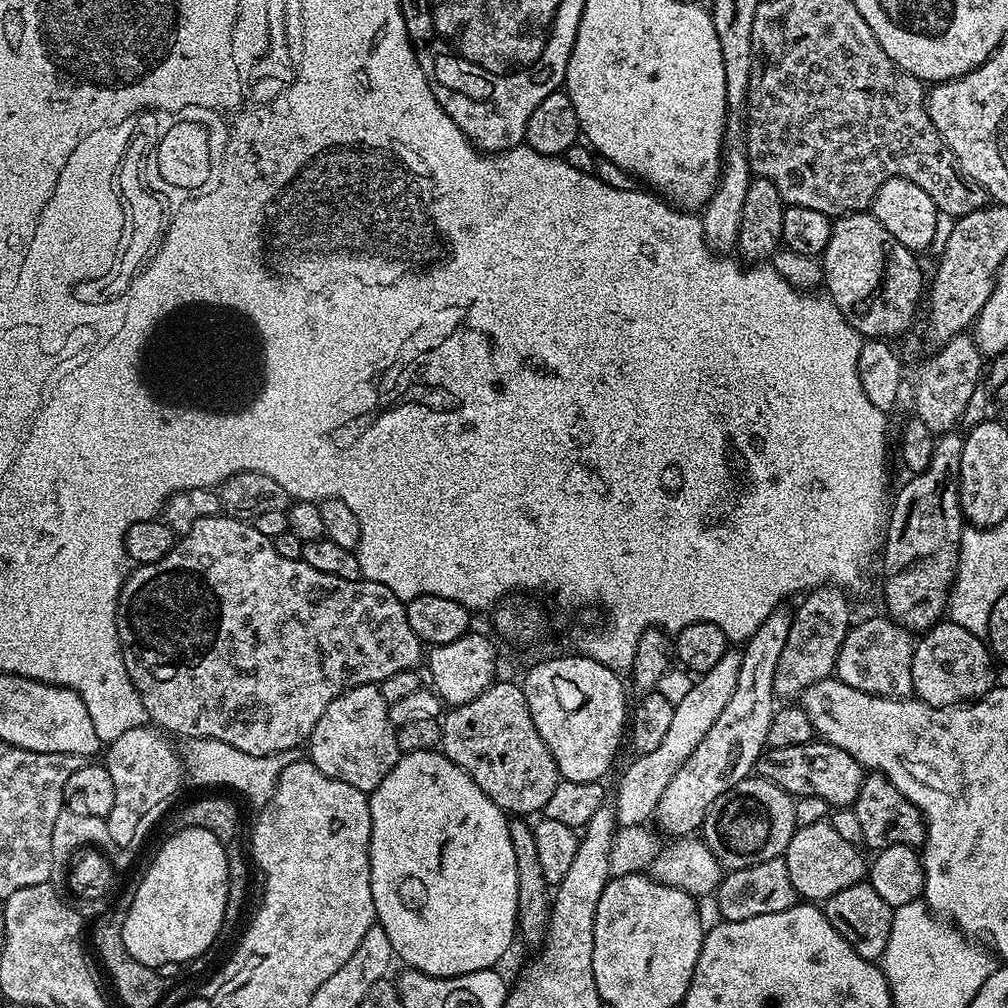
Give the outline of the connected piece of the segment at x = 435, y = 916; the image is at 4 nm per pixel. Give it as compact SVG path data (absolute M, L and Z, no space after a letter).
M433 750L424 752L405 752L400 760L378 782L378 786L368 798L370 806L370 894L374 898L374 910L378 927L386 930L386 938L390 938L390 946L395 959L404 963L408 968L416 968L425 976L468 976L478 970L496 968L499 960L512 948L512 939L518 936L516 915L518 914L518 866L514 862L514 846L510 842L508 829L509 817L482 790L478 790L478 782L459 768L443 751Z

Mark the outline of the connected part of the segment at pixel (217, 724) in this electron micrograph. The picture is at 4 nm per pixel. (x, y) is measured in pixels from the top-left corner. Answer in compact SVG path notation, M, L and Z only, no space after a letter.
M223 514L202 518L190 525L161 560L153 564L141 564L133 569L133 572L131 569L125 575L124 584L120 587L116 629L120 631L121 645L128 647L129 644L132 648L144 651L148 676L135 677L136 690L148 712L148 720L173 737L193 736L196 740L216 740L217 745L229 744L244 754L255 756L274 756L277 752L291 748L299 749L307 741L314 726L318 726L318 718L322 718L326 706L330 706L330 702L341 696L347 688L363 684L379 686L399 671L415 669L419 660L420 663L422 660L422 642L418 634L410 630L410 622L406 622L405 601L398 599L390 586L363 578L334 578L334 574L322 574L322 570L314 570L314 566L305 560L282 558L282 554L274 550L271 539L258 534L255 523L247 520L235 520Z

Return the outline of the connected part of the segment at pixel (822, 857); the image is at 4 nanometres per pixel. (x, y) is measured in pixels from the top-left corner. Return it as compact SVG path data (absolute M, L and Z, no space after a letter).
M830 822L797 828L783 854L786 870L790 870L790 882L794 882L797 897L804 902L823 902L846 886L861 883L866 876L866 860L860 857L861 849L846 842Z

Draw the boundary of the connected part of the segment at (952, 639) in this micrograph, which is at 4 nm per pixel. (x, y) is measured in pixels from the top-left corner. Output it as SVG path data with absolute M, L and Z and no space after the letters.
M937 622L915 641L912 649L912 692L936 708L978 700L994 687L992 664L994 657L981 637L957 624Z

